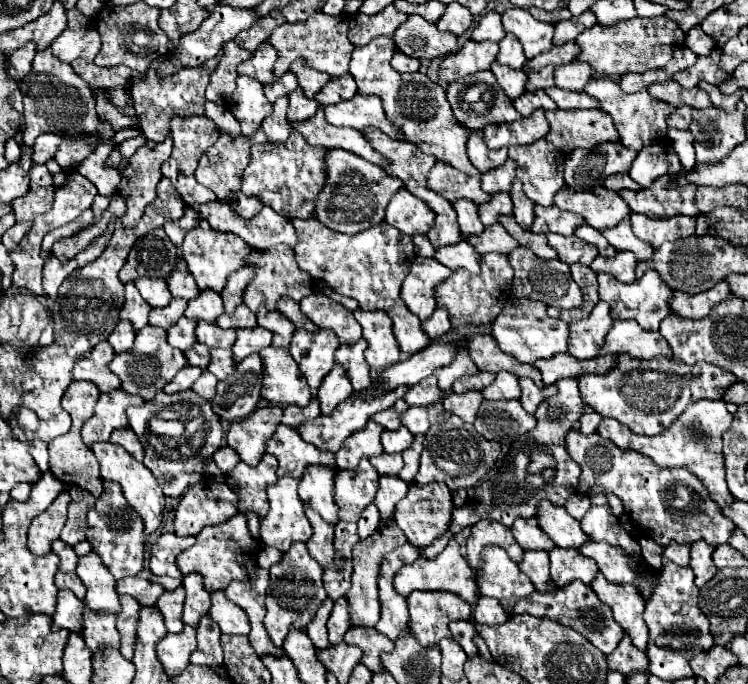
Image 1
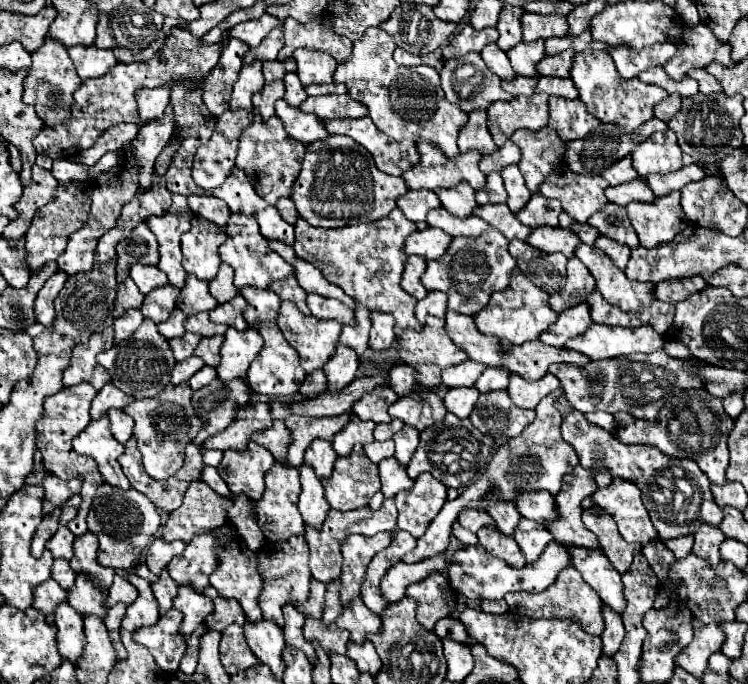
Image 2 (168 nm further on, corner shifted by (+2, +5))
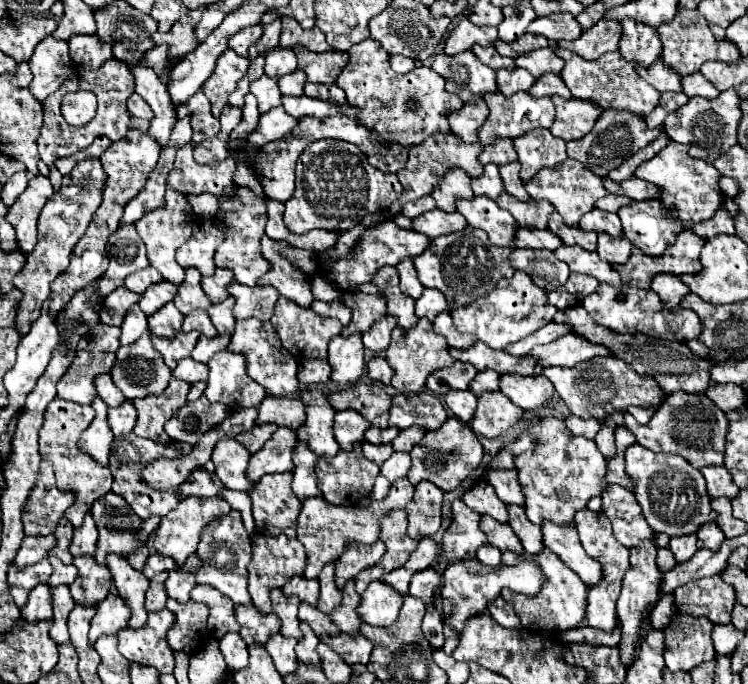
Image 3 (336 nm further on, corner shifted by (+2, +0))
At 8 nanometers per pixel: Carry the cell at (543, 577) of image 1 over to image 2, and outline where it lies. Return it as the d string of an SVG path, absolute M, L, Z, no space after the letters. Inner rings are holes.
M530 519L520 521L520 525L516 527L516 533L514 533L514 539L516 539L518 547L522 549L526 563L534 563L540 557L540 553L544 551L544 547L552 541L550 531Z

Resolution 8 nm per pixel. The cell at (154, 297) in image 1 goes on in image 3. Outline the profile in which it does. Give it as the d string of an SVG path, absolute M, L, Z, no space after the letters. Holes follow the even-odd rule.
M148 266L146 270L140 270L140 272L134 272L130 274L126 280L124 280L124 286L136 294L142 294L148 286L156 284L156 282L162 282L162 276L158 274L158 270L154 270L152 266Z

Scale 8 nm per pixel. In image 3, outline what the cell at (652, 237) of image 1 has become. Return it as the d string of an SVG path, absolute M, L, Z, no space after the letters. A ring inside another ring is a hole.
M656 198L622 206L618 216L622 220L624 236L650 256L660 256L676 242L676 234L682 232L676 212L668 212Z

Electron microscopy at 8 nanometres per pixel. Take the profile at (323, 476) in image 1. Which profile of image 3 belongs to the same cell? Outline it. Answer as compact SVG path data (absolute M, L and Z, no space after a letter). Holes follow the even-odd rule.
M320 388L298 390L298 400L302 400L306 406L306 422L296 430L298 438L306 442L316 456L330 460L340 450L332 432L336 410L328 404Z

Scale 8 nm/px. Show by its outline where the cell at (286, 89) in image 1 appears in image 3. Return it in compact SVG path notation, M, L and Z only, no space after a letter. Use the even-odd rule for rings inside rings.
M276 46L274 50L270 50L266 54L266 66L264 66L264 72L268 76L274 76L274 78L280 78L284 74L290 74L296 70L296 54L292 48L282 48L282 46Z

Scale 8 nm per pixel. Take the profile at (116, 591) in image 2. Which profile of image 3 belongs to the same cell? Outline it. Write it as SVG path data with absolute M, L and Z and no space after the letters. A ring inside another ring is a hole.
M108 594L96 606L96 616L92 618L90 626L90 646L94 646L94 642L100 636L116 634L118 630L126 628L128 618L130 618L130 608L124 604L124 600L118 594Z

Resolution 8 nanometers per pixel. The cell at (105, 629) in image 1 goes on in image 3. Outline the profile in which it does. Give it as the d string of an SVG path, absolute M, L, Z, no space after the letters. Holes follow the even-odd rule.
M92 556L74 558L72 562L78 568L78 578L70 584L72 598L80 604L96 604L108 596L112 576L106 566L98 566Z

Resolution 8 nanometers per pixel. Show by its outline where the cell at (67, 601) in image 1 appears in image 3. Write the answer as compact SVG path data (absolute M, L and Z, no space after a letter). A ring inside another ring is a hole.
M38 584L30 592L26 606L22 606L22 618L26 622L40 622L52 618L52 594L48 584Z

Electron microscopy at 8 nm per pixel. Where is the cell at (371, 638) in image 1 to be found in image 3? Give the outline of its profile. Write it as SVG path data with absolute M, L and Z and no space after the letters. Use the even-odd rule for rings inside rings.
M354 580L352 582L346 582L346 590L342 590L342 604L336 606L330 614L332 622L346 634L354 634L358 632L362 620L356 612L356 606L360 602L360 596L356 594L354 590Z

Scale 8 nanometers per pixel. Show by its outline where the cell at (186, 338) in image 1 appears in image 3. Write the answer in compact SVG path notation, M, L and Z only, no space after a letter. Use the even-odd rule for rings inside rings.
M168 302L168 306L162 306L162 310L158 310L158 314L148 316L148 326L160 338L174 338L180 332L182 320L184 314L176 310L174 302Z

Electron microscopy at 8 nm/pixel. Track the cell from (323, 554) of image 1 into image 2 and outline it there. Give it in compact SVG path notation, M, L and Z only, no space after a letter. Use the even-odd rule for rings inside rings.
M302 465L300 481L302 481L302 493L300 493L298 509L300 509L306 525L310 525L314 529L320 529L326 513L330 511L330 505L324 499L324 487L316 479L310 465Z

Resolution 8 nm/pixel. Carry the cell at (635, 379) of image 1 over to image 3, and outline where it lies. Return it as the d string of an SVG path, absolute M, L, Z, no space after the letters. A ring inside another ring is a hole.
M614 356L592 358L592 360L586 360L572 368L548 366L548 368L544 368L542 374L554 384L554 390L566 402L570 412L580 418L590 418L590 416L602 418L602 414L600 414L602 410L606 414L612 414L612 412L616 412L620 408L628 408L628 406L652 408L664 400L664 392L658 388L654 378L638 376L632 370L632 366L628 366L626 362L622 362Z

